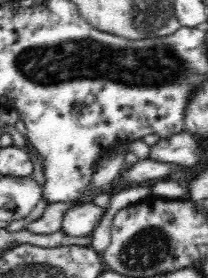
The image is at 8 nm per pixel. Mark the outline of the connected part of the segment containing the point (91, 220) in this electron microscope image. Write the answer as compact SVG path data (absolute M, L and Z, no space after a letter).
M79 202L64 211L61 231L71 237L91 237L104 213L93 202Z

